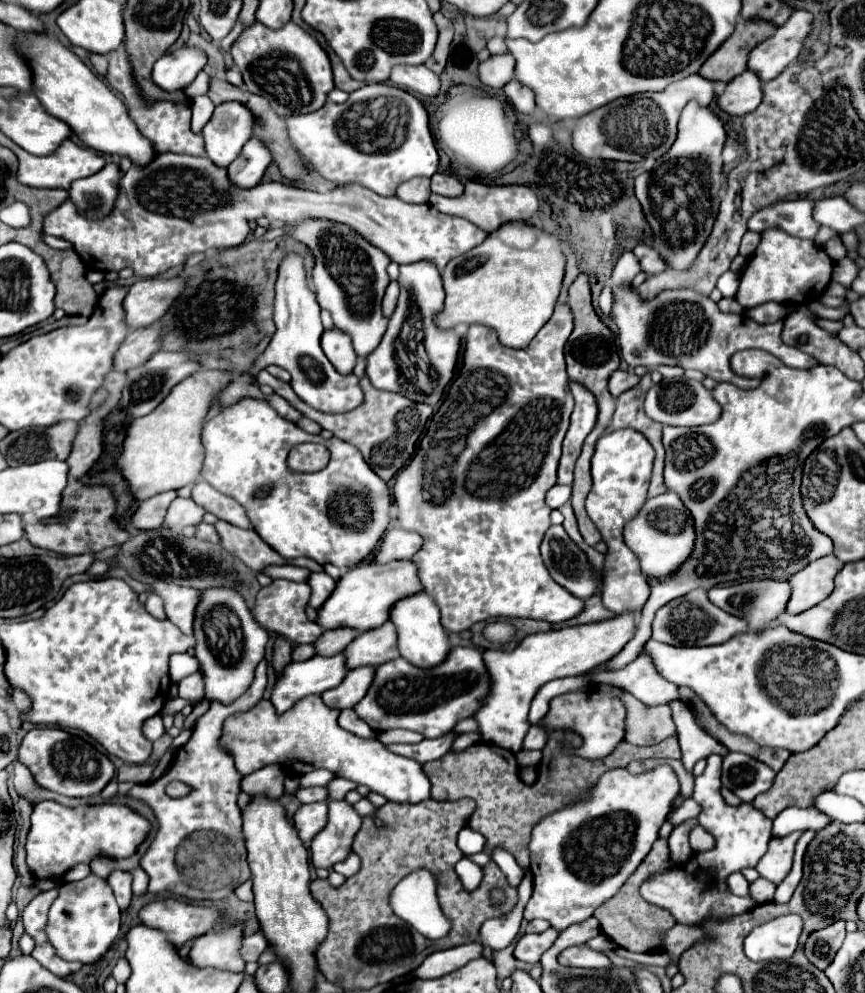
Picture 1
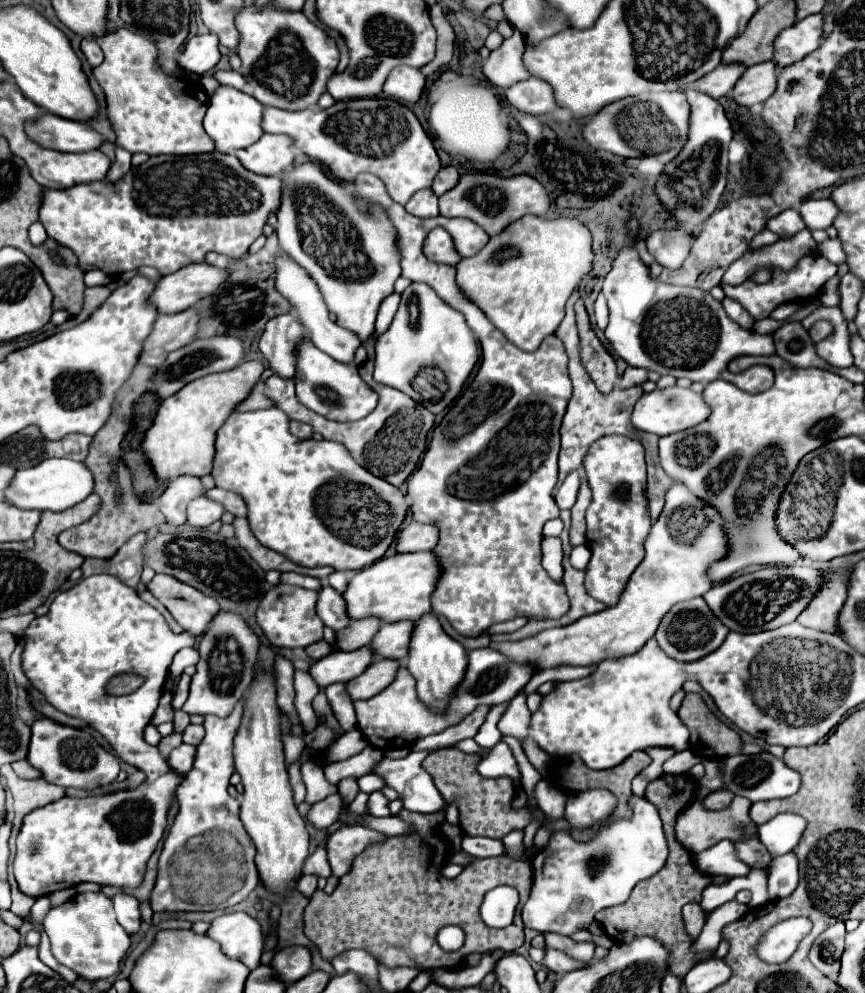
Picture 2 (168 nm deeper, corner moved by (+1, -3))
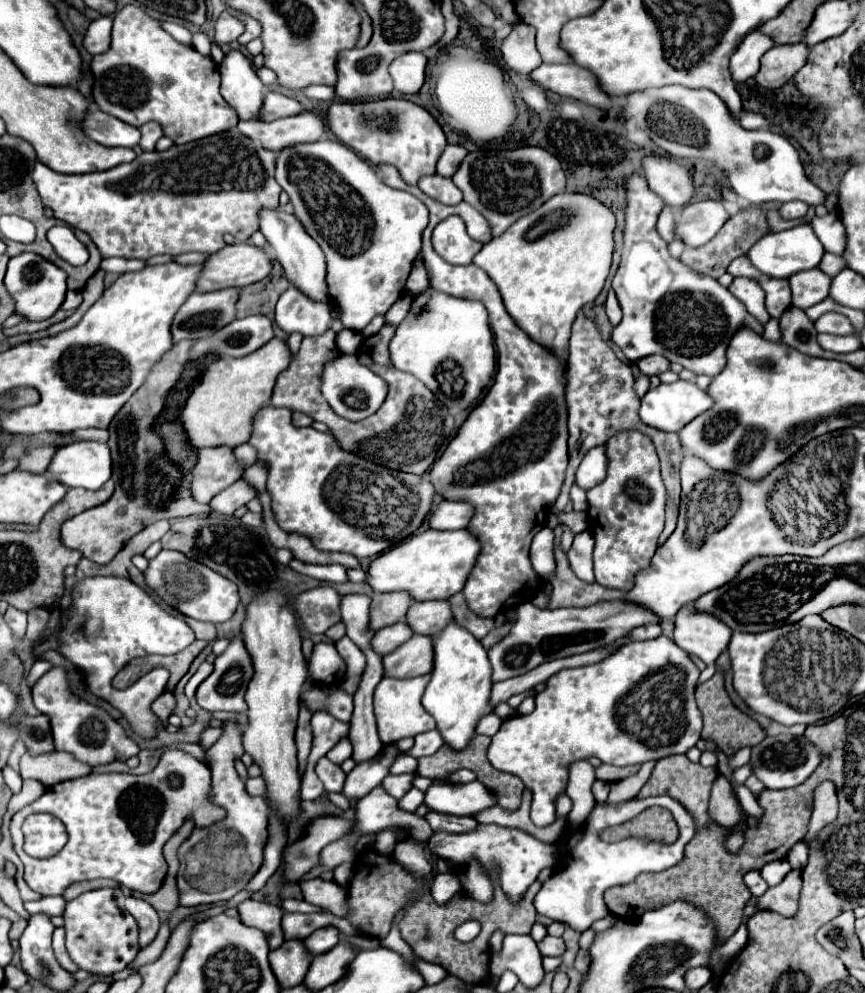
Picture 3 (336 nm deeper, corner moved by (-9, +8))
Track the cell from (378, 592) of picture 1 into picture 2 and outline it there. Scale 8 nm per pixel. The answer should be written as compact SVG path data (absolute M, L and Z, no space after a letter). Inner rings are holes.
M433 552L419 554L395 554L389 558L381 558L365 570L357 572L353 580L347 584L343 592L343 600L347 604L347 616L351 620L361 620L375 616L383 622L399 622L399 620L419 620L425 612L431 612L429 596L435 588L435 580L439 576L439 564Z

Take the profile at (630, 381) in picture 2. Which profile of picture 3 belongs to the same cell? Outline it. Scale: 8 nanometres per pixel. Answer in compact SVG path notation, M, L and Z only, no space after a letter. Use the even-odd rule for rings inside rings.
M649 355L637 361L637 367L641 369L641 373L645 375L661 375L663 371L669 369L669 361L663 355Z

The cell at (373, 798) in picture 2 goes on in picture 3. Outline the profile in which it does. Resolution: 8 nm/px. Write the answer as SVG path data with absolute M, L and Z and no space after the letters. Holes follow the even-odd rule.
M407 773L407 775L387 775L383 779L383 789L393 795L395 799L401 799L411 787L413 787L413 779L415 779L415 773Z

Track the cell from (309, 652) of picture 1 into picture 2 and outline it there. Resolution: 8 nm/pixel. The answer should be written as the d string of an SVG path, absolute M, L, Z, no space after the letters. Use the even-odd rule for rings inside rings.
M319 640L317 644L307 646L307 648L305 648L305 652L307 652L307 656L309 656L309 658L319 660L319 658L323 658L323 656L327 656L327 654L331 652L331 646L329 646L325 640Z

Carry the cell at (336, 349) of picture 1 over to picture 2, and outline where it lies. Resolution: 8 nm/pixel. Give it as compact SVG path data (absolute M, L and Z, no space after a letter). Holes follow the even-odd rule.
M281 256L281 258L277 258L277 278L275 278L275 282L277 282L277 290L285 298L289 298L293 308L297 308L299 320L307 328L307 332L311 336L311 342L321 352L325 352L327 356L331 356L337 362L343 362L343 364L353 362L355 360L355 350L359 348L361 342L353 332L349 332L349 330L345 330L345 328L341 328L341 326L337 326L335 322L329 320L329 312L325 308L325 302L321 300L321 292L319 292L317 284L313 284L313 278L307 276L307 272L299 264L295 264L289 256Z

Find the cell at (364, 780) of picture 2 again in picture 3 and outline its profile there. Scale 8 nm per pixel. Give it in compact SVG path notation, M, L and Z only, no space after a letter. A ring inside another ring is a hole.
M399 755L395 759L395 765L391 767L391 773L397 773L397 775L401 775L401 773L415 773L415 769L417 769L417 759L415 757Z

